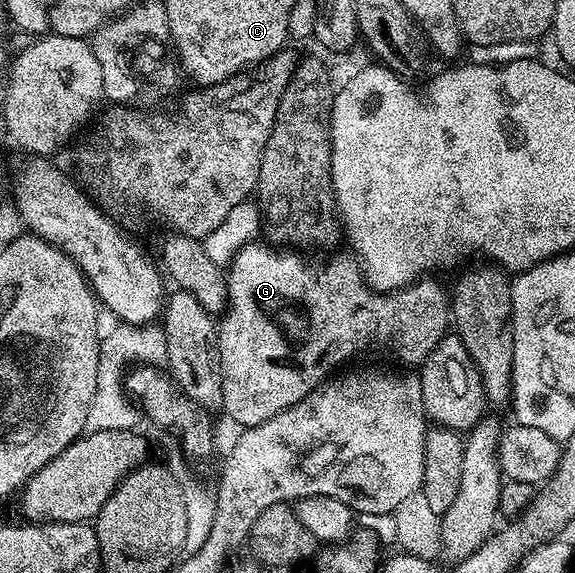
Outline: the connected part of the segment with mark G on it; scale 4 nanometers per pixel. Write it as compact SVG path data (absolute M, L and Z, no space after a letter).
M250 242L244 245L226 269L227 306L221 316L223 321L220 319L217 324L219 375L222 377L224 394L222 411L228 412L243 428L257 426L261 422L281 414L289 406L301 402L314 388L318 388L336 371L335 367L339 368L347 364L343 356L347 357L347 352L351 352L351 348L355 348L355 340L351 340L351 336L355 336L355 332L359 332L359 304L363 304L363 300L367 300L368 285L363 278L363 269L354 255L335 256L332 260L325 261L319 269L315 269L309 261L302 260L301 257L294 256L291 252L278 252L275 248L266 248L265 245L259 243Z

